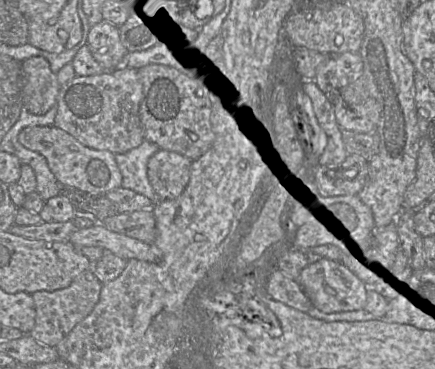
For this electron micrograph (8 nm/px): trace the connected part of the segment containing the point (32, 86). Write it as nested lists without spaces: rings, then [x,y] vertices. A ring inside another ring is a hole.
[[[40,56],[30,57],[21,63],[21,90],[23,108],[35,115],[43,115],[54,105],[58,106],[60,85],[48,61]]]

